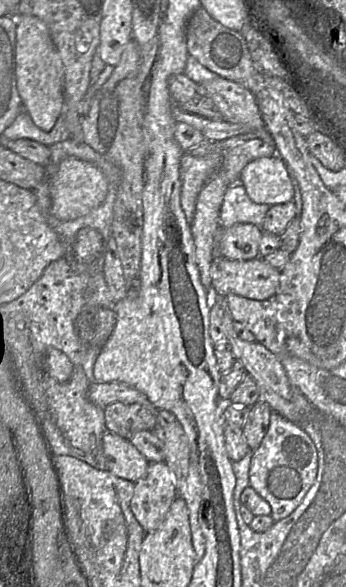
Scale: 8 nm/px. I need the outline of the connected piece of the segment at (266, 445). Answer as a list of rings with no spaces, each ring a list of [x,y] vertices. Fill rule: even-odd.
[[[272,411],[268,431],[260,446],[253,451],[249,487],[270,504],[270,516],[275,522],[289,516],[300,505],[315,482],[317,472],[318,453],[312,439],[298,424]]]

